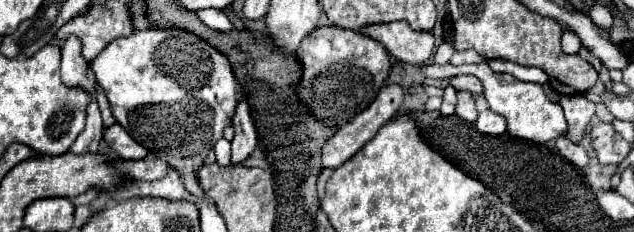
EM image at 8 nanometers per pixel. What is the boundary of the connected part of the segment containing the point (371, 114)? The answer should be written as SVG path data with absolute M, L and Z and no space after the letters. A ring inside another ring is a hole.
M387 84L383 86L383 90L377 94L377 98L373 100L373 104L369 108L365 108L365 112L353 116L353 120L349 120L343 128L339 128L335 132L335 136L331 136L325 146L323 146L323 154L321 154L321 170L325 168L337 168L341 166L343 162L347 162L357 150L363 148L365 142L369 142L383 124L387 124L397 112L399 112L399 106L403 102L403 90L397 86L397 84Z

